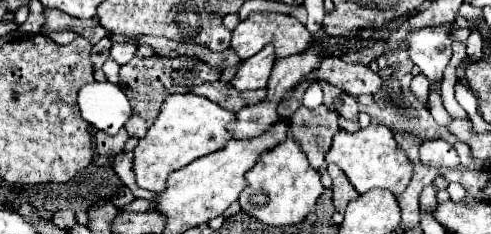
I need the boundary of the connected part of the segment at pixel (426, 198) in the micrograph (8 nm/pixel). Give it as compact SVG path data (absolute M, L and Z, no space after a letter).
M428 185L420 193L420 211L434 217L434 211L436 211L436 189L432 185Z

